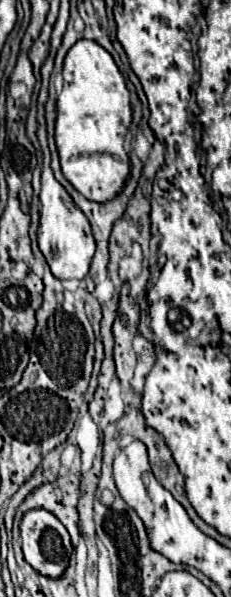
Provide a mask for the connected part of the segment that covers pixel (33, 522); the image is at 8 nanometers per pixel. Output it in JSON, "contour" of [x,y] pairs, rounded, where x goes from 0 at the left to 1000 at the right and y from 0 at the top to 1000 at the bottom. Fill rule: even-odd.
{"contour":[[[152,851],[152,854],[117,854],[100,861],[91,871],[91,905],[100,905],[100,928],[108,938],[186,965],[264,965],[290,951],[299,941],[299,928],[307,928],[307,908],[299,908],[299,894],[281,888],[281,881],[203,854],[186,851]]]}

